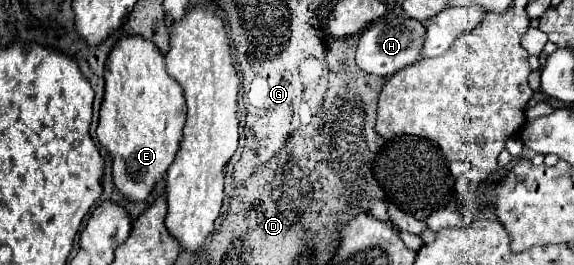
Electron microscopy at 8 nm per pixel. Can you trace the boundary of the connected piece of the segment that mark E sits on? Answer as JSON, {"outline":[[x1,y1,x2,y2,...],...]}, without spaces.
{"outline":[[126,37,112,49,106,61,104,79,106,79,106,93,100,107,96,137,98,137,98,143,112,157,112,177,114,177,116,189,128,201,144,203,150,197,154,185,166,175,168,167,174,163,176,151,180,151,180,139,182,139,184,115,186,115,182,87,168,75,164,57,156,49,156,45,142,37]]}

